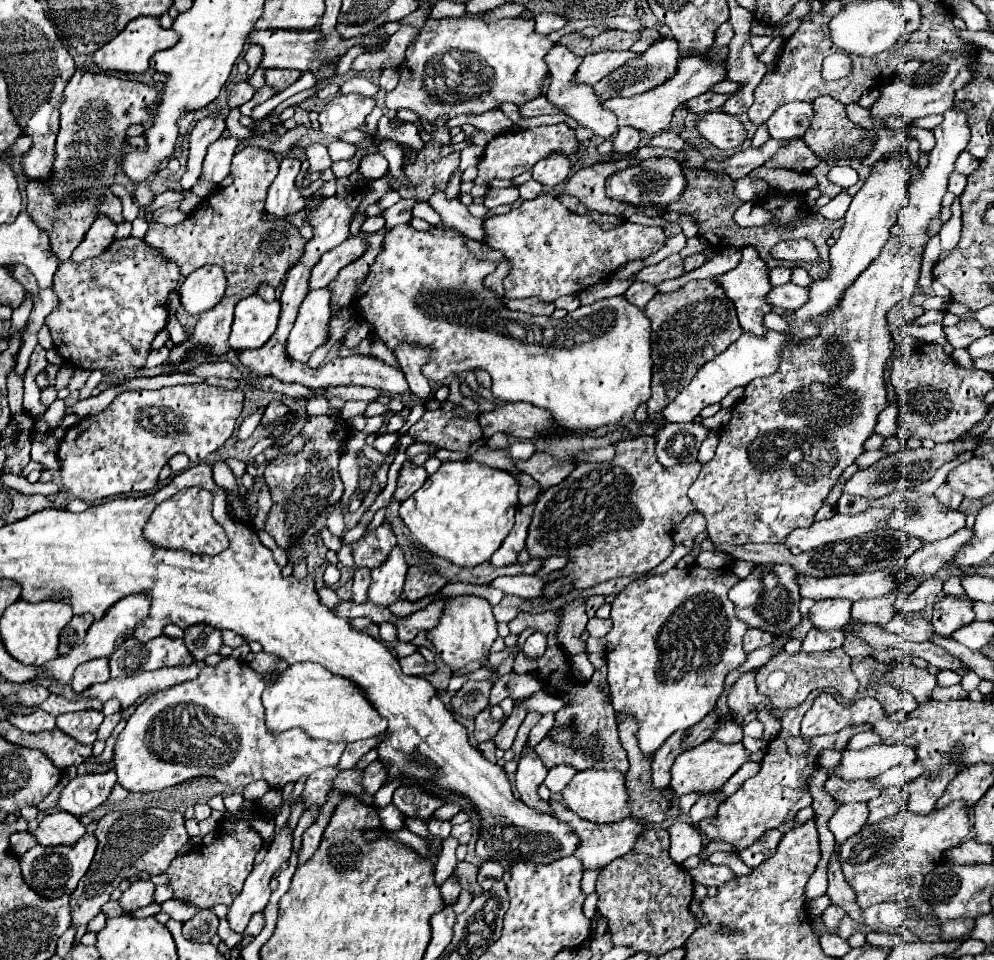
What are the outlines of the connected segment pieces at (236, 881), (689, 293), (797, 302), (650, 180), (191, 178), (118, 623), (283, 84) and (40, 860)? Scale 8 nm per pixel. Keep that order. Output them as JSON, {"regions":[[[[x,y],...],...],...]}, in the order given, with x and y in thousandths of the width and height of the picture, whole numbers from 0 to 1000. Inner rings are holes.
{"regions":[[[[226,847],[218,878],[194,882],[190,889],[176,893],[164,909],[170,916],[168,922],[174,928],[174,936],[192,941],[198,947],[210,947],[214,943],[232,943],[234,936],[242,930],[244,918],[253,909],[255,895],[263,882],[265,874],[251,861],[248,849],[234,851]]],[[[717,291],[693,293],[679,305],[659,307],[651,316],[647,326],[655,334],[655,368],[657,368],[657,397],[655,397],[657,411],[651,418],[651,432],[655,434],[655,439],[661,445],[667,445],[669,443],[669,436],[665,432],[667,424],[671,424],[671,420],[675,420],[675,416],[679,416],[683,411],[685,403],[689,403],[697,395],[697,391],[703,386],[705,380],[709,380],[711,376],[715,376],[717,372],[727,368],[735,357],[739,357],[739,353],[743,353],[747,343],[741,334],[737,316],[727,307],[727,301]]],[[[790,295],[784,299],[778,299],[772,307],[770,307],[772,316],[776,320],[786,320],[786,322],[800,322],[806,320],[812,314],[812,301],[810,299],[802,299],[798,295]]],[[[653,164],[645,170],[641,170],[639,174],[631,174],[625,176],[621,180],[617,180],[611,191],[609,191],[611,203],[613,207],[619,209],[627,209],[639,216],[673,216],[675,211],[679,211],[681,207],[685,207],[687,199],[689,199],[689,182],[687,182],[687,170],[681,166],[673,166],[673,164]]],[[[206,122],[198,126],[198,130],[192,134],[190,141],[190,164],[188,164],[188,176],[182,184],[182,195],[192,197],[200,182],[202,182],[202,170],[208,159],[208,153],[216,149],[222,139],[226,136],[226,122]]],[[[132,618],[132,620],[126,620],[124,624],[120,624],[116,630],[112,630],[106,636],[104,645],[98,645],[98,647],[92,649],[92,653],[88,657],[88,664],[86,664],[86,668],[81,672],[73,674],[67,682],[61,682],[57,686],[47,689],[43,695],[47,695],[47,699],[55,707],[59,707],[59,711],[69,711],[77,693],[88,691],[92,686],[100,686],[100,684],[110,684],[118,676],[120,664],[132,664],[142,653],[142,649],[148,645],[150,630],[152,630],[152,620],[148,620],[148,618]]],[[[269,72],[267,74],[267,89],[275,91],[281,97],[281,95],[289,93],[293,86],[297,86],[301,80],[303,80],[303,74],[297,74],[297,72],[295,74],[281,74],[281,72],[273,74],[273,72]]],[[[86,868],[75,880],[71,882],[33,882],[29,884],[23,893],[21,893],[21,907],[23,907],[23,916],[25,920],[39,930],[45,936],[59,936],[61,932],[71,932],[71,928],[75,928],[79,916],[88,909],[94,891],[98,884],[98,874],[94,872],[94,868]]]]}

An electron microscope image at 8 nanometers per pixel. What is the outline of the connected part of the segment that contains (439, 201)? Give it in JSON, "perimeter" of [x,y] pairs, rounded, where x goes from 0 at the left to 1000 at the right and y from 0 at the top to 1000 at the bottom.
{"perimeter":[[[438,199],[432,207],[432,214],[444,224],[444,230],[458,239],[460,243],[472,247],[472,249],[486,249],[486,228],[480,228],[472,222],[472,218],[462,209],[462,205],[458,207],[450,207],[448,199]]]}

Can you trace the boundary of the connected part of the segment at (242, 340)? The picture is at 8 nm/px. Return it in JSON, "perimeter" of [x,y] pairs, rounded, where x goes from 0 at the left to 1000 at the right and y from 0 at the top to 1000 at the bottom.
{"perimeter":[[[261,307],[246,309],[236,320],[236,332],[230,349],[230,361],[234,366],[259,364],[271,355],[277,347],[281,332],[281,314],[265,314]]]}

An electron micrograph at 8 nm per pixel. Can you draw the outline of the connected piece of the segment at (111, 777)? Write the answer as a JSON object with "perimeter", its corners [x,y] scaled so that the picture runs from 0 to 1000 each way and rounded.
{"perimeter":[[[110,801],[106,805],[86,805],[67,816],[67,820],[59,826],[55,843],[67,845],[71,849],[84,851],[98,839],[102,839],[108,828],[112,826],[112,820],[118,816],[116,803]]]}

